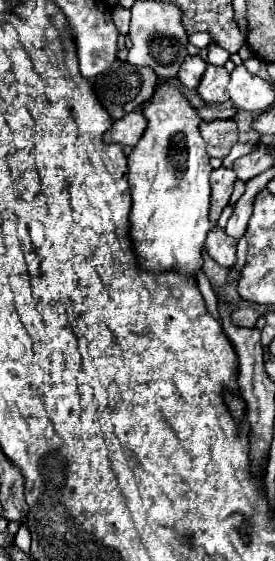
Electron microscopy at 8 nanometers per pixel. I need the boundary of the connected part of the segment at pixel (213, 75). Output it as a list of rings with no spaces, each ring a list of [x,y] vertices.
[[[203,48],[200,51],[200,56],[207,63],[206,70],[203,74],[203,78],[201,78],[201,82],[199,82],[199,86],[197,86],[197,94],[201,96],[201,100],[203,102],[227,102],[229,100],[229,96],[227,96],[227,84],[229,84],[229,72],[223,68],[223,66],[211,66],[209,62],[207,62],[207,49]]]

